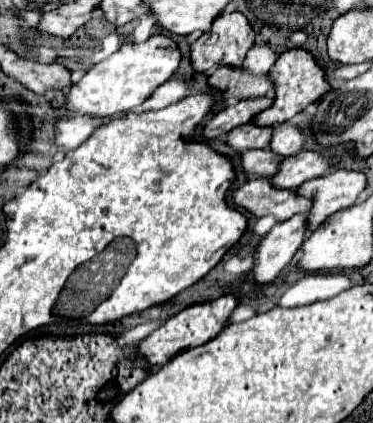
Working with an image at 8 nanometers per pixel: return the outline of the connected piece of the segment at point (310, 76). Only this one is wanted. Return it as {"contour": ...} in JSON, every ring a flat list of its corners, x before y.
{"contour":[[289,49,285,53,279,55,279,59,275,61,275,65,271,67,271,71,267,73,269,79,273,81,275,87,275,99,273,105,267,107,265,111,257,113,251,121,259,127,273,127,279,123,285,123,289,119,293,119,299,111,303,111,307,105,315,103,323,93,329,91,329,81,325,79,325,71,315,63,313,55,303,51,303,49]]}

